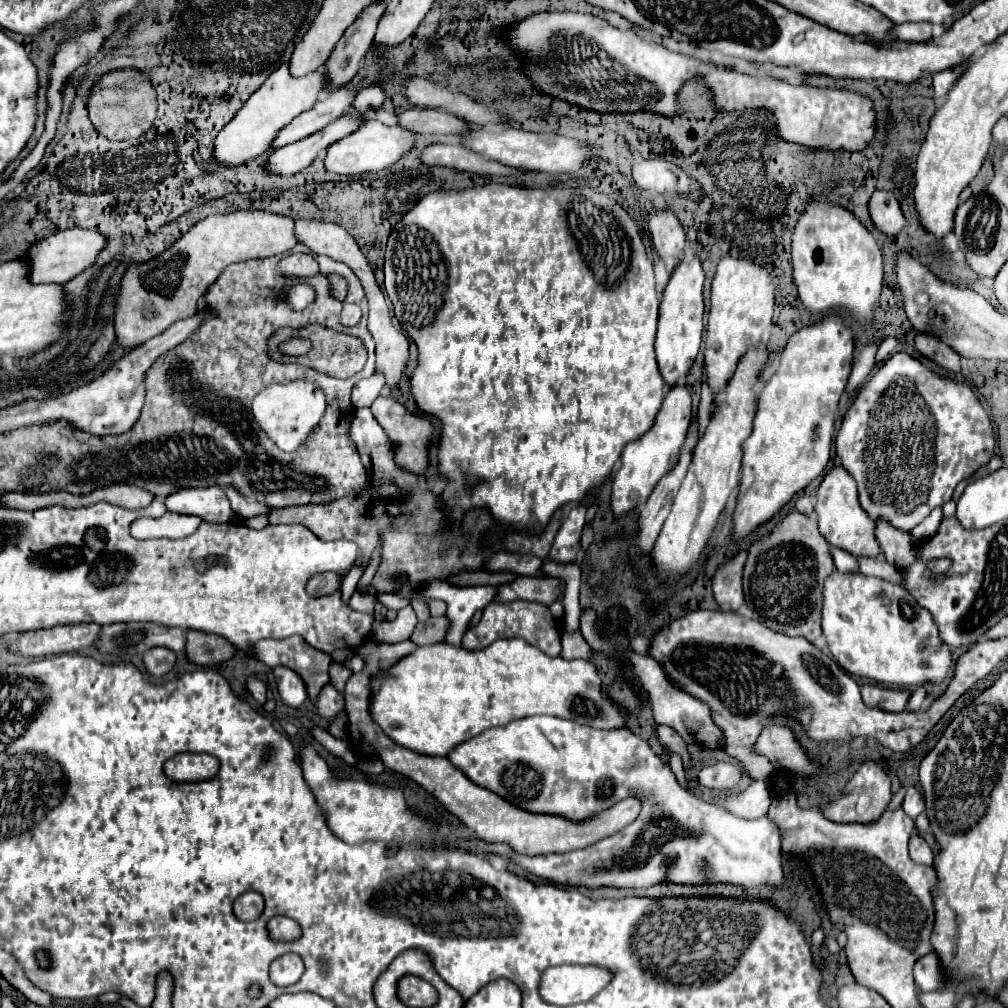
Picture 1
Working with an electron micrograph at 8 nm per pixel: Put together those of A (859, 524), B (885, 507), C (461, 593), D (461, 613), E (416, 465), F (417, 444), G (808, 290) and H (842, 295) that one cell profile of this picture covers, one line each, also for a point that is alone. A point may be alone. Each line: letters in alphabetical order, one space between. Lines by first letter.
A
B
C D
E F
G H

